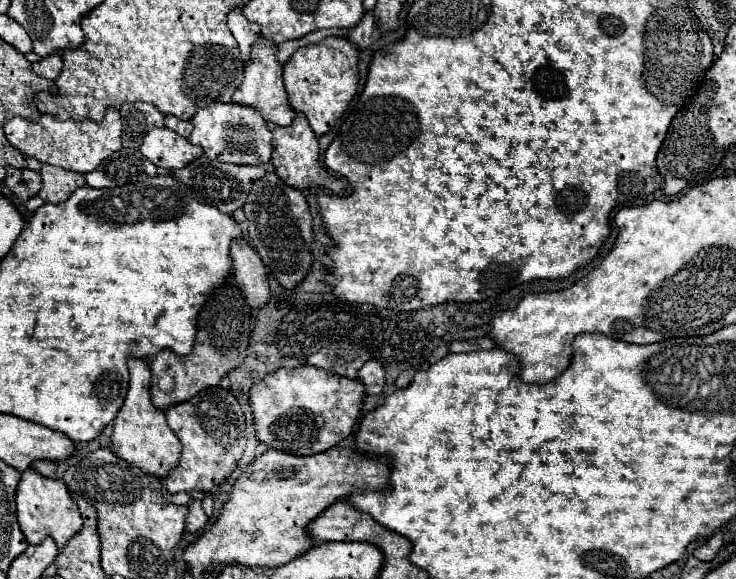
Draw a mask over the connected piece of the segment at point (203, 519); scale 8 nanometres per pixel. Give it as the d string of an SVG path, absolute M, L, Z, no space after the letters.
M192 500L188 504L188 518L186 518L186 530L188 532L198 532L200 528L204 528L208 522L206 512L200 506L200 500Z

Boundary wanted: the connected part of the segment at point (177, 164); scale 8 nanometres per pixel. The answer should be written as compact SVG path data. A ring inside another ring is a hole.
M162 126L154 128L144 136L140 152L164 170L176 170L192 162L202 154L200 146L190 144L186 138L178 136L174 130Z

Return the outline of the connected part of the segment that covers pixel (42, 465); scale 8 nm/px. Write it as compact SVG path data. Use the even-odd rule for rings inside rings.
M38 460L38 462L34 462L32 464L34 466L34 470L38 470L42 476L56 476L56 468L58 468L58 464L56 462L46 462L46 460Z

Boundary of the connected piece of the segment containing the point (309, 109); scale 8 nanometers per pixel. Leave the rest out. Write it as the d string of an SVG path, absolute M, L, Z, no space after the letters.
M328 36L320 44L298 48L284 64L284 84L290 106L304 112L316 136L328 132L334 122L344 114L348 102L358 88L358 48L340 36Z

